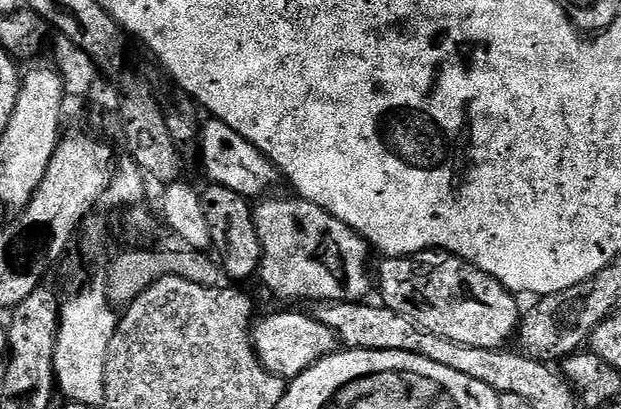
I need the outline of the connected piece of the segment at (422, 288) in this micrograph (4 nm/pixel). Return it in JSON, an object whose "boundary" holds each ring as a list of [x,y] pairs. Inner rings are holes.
{"boundary":[[[418,255],[409,257],[387,257],[376,265],[376,293],[379,293],[381,304],[386,305],[399,315],[412,319],[424,331],[432,331],[432,335],[444,335],[444,339],[452,339],[452,343],[460,343],[464,347],[488,347],[500,349],[509,346],[515,340],[520,320],[519,298],[504,288],[492,275],[480,271],[472,263],[462,257],[438,255],[431,265],[422,265],[423,258]]]}

